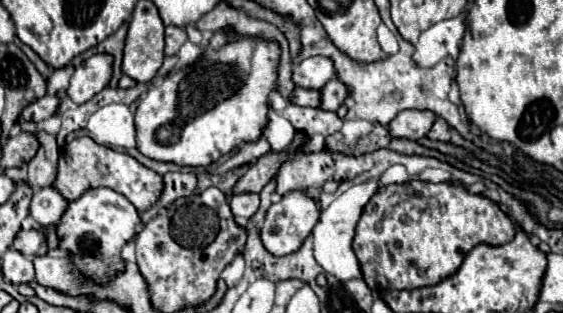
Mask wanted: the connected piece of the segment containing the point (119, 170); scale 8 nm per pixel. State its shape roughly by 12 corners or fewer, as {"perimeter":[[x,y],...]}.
{"perimeter":[[79,137],[61,151],[53,187],[67,201],[111,187],[145,211],[161,175]]}

